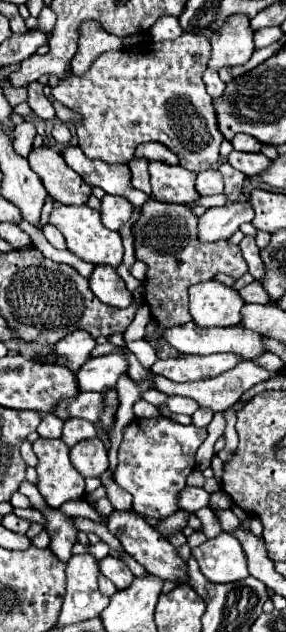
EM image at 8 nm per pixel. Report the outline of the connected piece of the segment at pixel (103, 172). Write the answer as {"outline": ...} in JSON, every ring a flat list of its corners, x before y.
{"outline":[[66,147,64,151,60,151,60,155,66,165,74,169,90,187,96,185,102,187,106,193,122,195,136,207,148,201,146,193,132,187,130,169,126,165,110,165,98,159,88,159,78,147]]}

